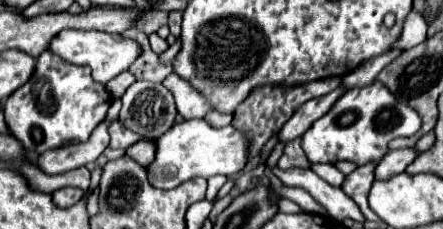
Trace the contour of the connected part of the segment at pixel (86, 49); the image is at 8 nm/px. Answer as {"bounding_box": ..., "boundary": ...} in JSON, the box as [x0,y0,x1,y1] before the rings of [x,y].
{"bounding_box":[49,29,141,83],"boundary":[[[65,29],[55,39],[51,39],[49,47],[51,53],[57,53],[65,63],[71,65],[87,65],[93,71],[93,79],[97,83],[107,83],[109,79],[117,77],[121,71],[129,69],[131,63],[139,57],[141,47],[133,39],[125,39],[115,33],[103,33],[103,31],[75,31]]]}

